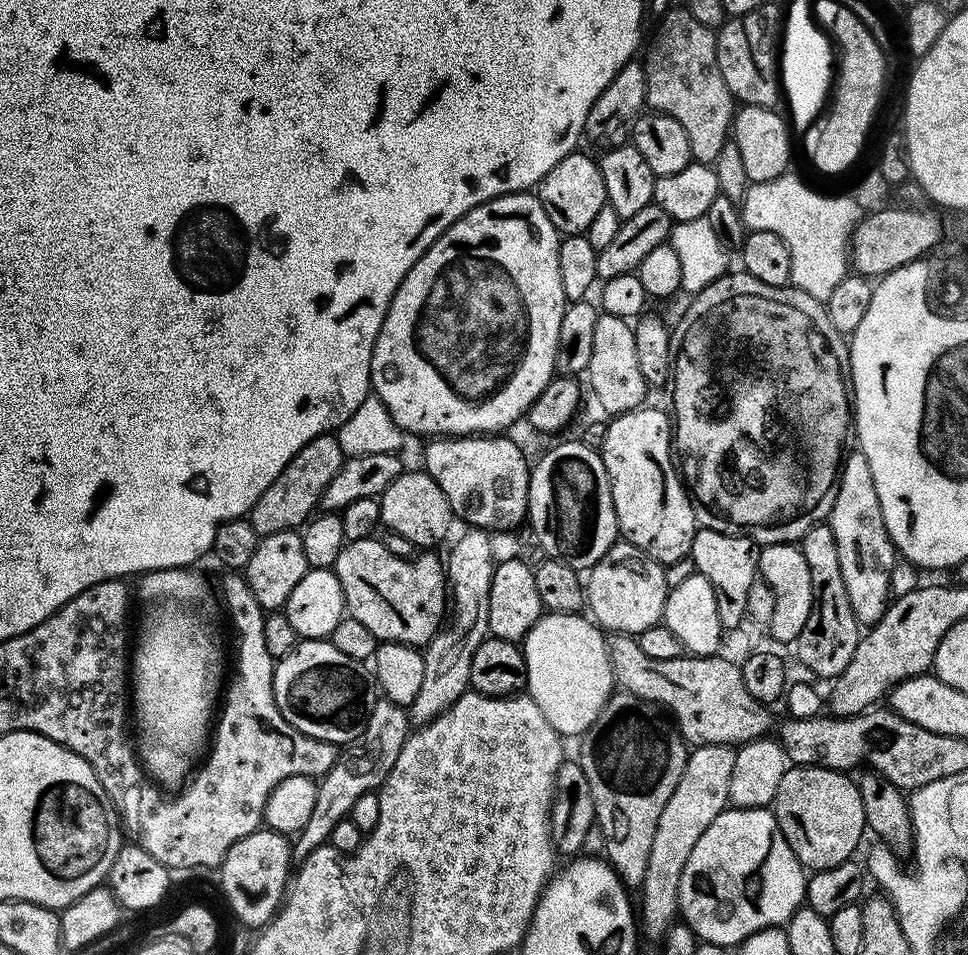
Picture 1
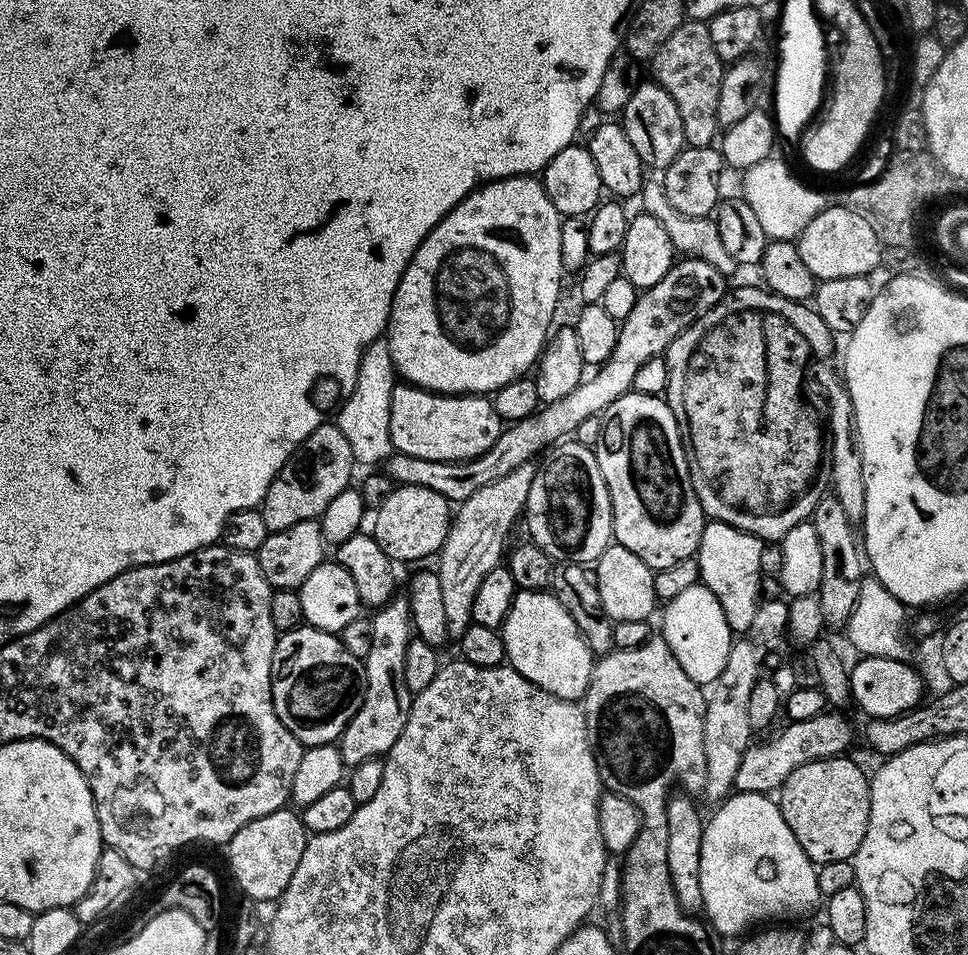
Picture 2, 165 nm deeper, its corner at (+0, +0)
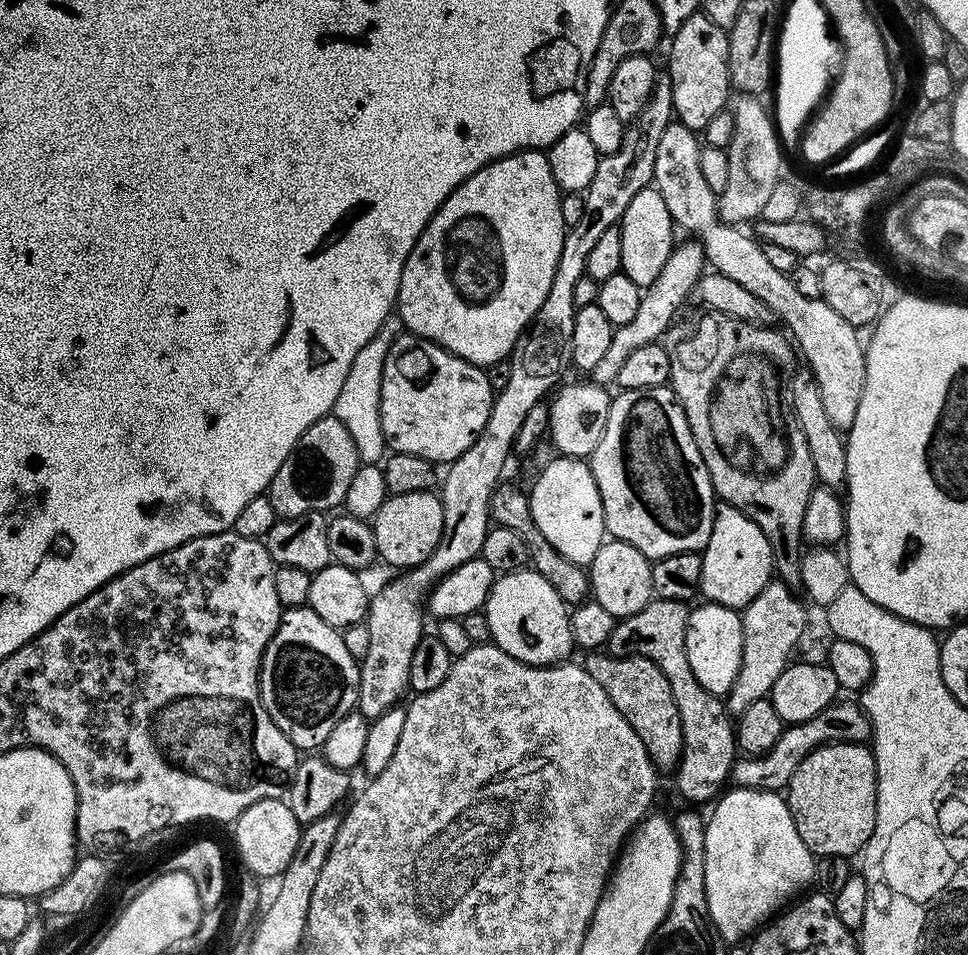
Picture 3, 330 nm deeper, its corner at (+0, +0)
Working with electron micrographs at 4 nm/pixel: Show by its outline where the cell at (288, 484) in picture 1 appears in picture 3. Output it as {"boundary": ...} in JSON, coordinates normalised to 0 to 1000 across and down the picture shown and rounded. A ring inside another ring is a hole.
{"boundary":[[[337,435],[315,450],[302,474],[291,484],[287,496],[283,496],[275,516],[279,530],[283,530],[283,538],[290,545],[321,536],[342,537],[354,529],[357,512],[372,488],[370,467],[366,467],[362,450],[357,450],[347,436]]]}

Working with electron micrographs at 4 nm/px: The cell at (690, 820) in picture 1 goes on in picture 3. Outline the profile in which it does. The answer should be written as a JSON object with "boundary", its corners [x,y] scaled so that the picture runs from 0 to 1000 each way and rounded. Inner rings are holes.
{"boundary":[[[794,609],[783,626],[767,638],[767,697],[750,730],[750,740],[757,751],[764,750],[767,743],[796,726],[800,714],[804,714],[804,706],[814,698],[822,673],[831,666],[831,652],[835,645],[826,634],[827,625],[822,625],[812,613],[802,610]]]}

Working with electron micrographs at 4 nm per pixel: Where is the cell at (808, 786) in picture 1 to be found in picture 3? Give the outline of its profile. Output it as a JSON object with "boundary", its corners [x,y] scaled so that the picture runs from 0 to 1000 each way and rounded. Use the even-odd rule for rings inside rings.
{"boundary":[[[850,779],[829,794],[829,802],[820,806],[812,826],[814,847],[820,857],[824,877],[833,882],[840,896],[875,896],[892,893],[905,860],[905,795],[900,782],[892,779]]]}

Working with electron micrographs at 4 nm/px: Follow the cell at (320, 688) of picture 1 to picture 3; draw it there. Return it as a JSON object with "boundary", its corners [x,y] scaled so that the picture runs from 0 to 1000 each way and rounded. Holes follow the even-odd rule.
{"boundary":[[[317,635],[290,640],[287,660],[279,668],[269,694],[269,730],[271,739],[275,739],[275,748],[279,748],[287,764],[300,773],[307,785],[334,784],[341,764],[345,764],[355,749],[368,741],[371,717],[372,697],[369,691],[362,689],[352,659],[333,651],[333,647]]]}

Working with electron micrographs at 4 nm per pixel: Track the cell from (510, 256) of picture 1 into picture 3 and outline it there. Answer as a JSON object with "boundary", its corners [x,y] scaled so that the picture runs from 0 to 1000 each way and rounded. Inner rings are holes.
{"boundary":[[[558,157],[533,159],[530,163],[521,163],[518,168],[506,170],[486,186],[481,186],[481,191],[472,195],[465,203],[465,207],[461,207],[461,212],[457,212],[457,216],[447,224],[442,236],[436,241],[428,262],[424,262],[424,266],[419,270],[408,321],[414,340],[425,351],[435,352],[444,358],[455,360],[463,369],[469,370],[473,375],[487,381],[503,383],[512,381],[517,377],[525,377],[539,346],[552,333],[556,320],[560,320],[560,316],[564,316],[564,308],[568,308],[568,295],[572,295],[572,283],[576,279],[576,266],[581,266],[581,253],[585,242],[579,219],[580,204],[577,195],[572,191],[572,182],[568,182],[566,164]]]}

